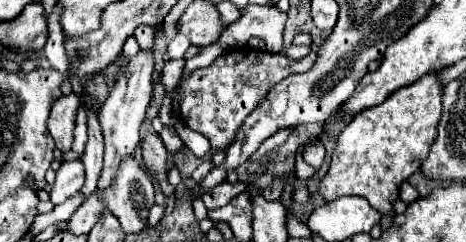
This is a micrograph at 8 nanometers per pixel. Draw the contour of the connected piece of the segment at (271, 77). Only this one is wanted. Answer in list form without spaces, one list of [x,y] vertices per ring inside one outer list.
[[[233,48],[207,68],[193,70],[179,82],[179,116],[191,130],[203,134],[211,148],[223,150],[233,142],[237,128],[243,124],[245,116],[265,98],[265,92],[283,78],[305,72],[313,66],[315,56],[303,60],[289,60],[287,56],[277,56],[269,52],[257,52],[247,48]]]

